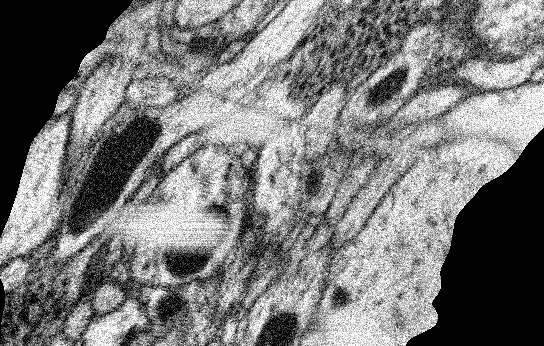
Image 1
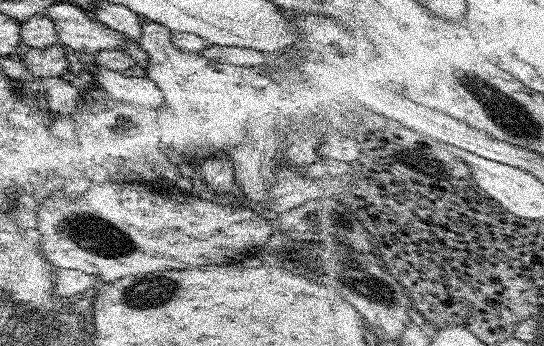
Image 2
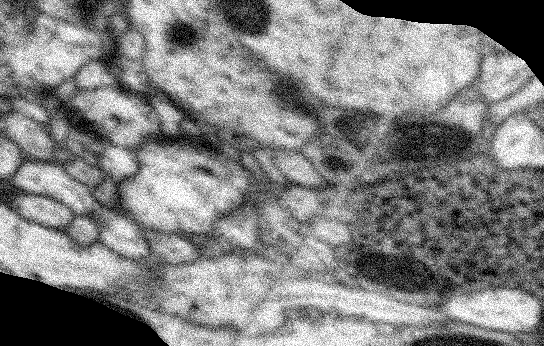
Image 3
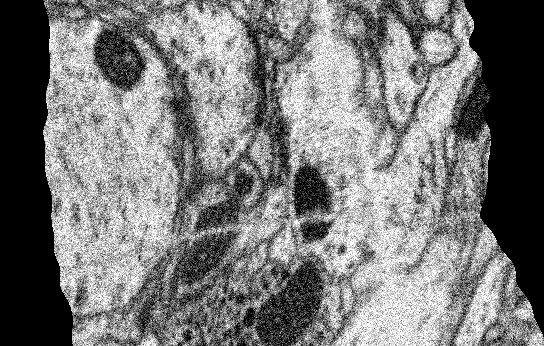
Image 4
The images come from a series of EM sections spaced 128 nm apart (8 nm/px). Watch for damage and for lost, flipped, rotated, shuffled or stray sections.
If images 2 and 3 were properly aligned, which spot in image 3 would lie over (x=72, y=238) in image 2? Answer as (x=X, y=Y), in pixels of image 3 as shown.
(x=158, y=12)

